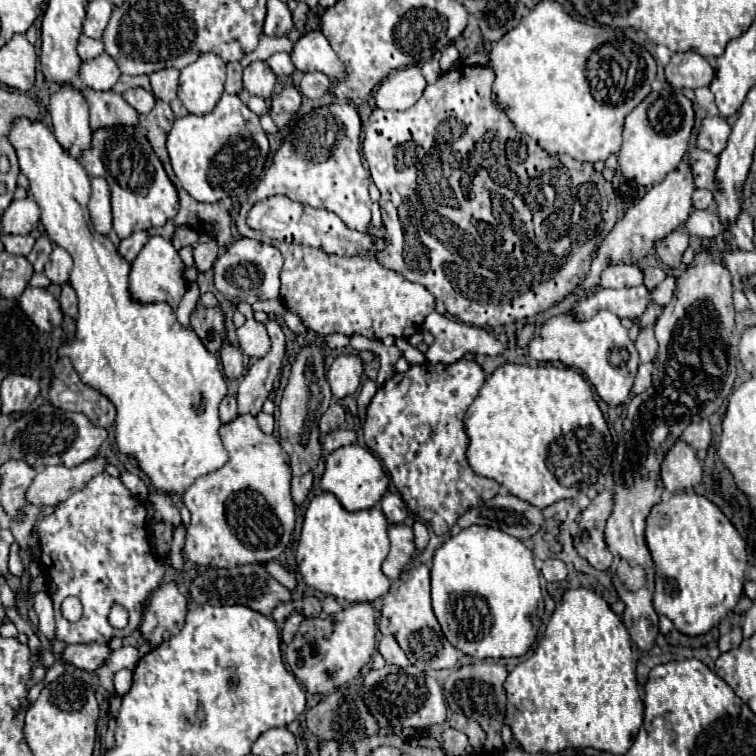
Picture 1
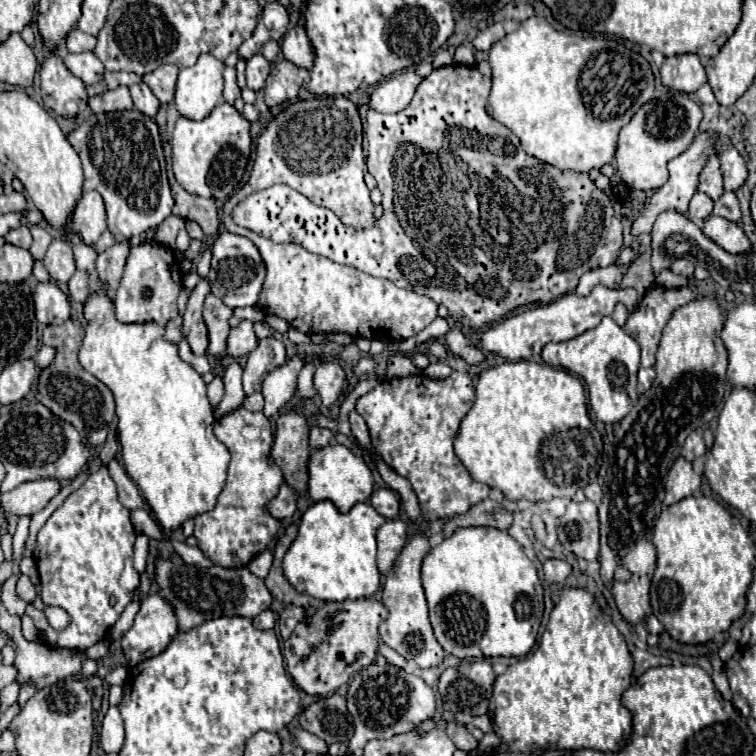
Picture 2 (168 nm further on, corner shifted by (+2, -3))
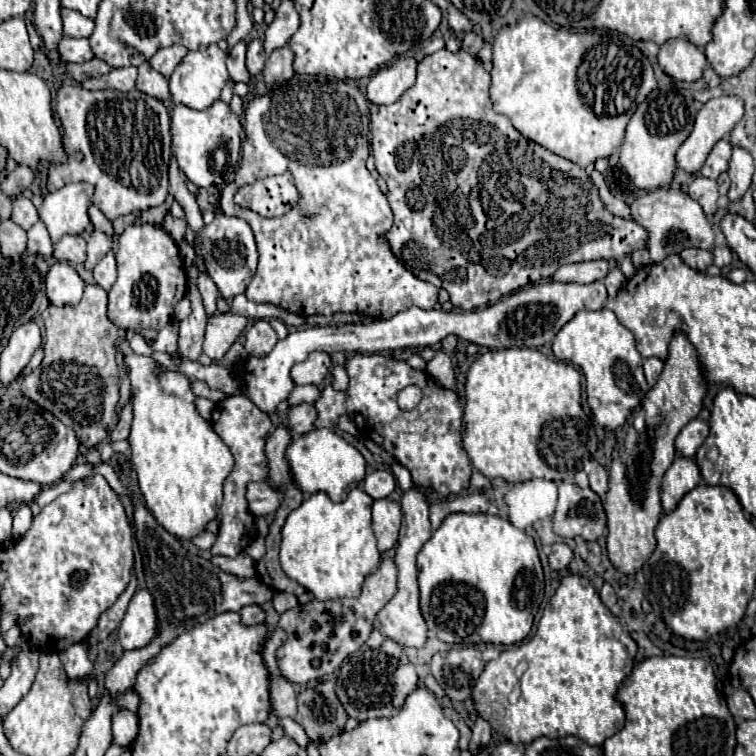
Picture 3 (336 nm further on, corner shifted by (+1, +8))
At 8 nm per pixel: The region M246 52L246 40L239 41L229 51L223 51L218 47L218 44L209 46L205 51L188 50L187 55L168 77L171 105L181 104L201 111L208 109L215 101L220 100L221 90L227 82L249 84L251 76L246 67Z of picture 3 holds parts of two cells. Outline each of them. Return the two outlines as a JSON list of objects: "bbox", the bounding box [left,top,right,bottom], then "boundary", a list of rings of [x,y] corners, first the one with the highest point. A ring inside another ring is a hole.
[{"bbox":[226,40,251,84],"boundary":[[[246,40],[239,41],[239,43],[236,43],[236,45],[228,51],[226,66],[230,75],[230,81],[233,81],[234,84],[237,82],[250,83],[251,76],[246,67],[246,52]]]},{"bbox":[168,44,230,111],"boundary":[[[218,44],[209,46],[205,51],[188,50],[187,55],[168,77],[171,105],[181,104],[201,111],[208,109],[215,101],[220,100],[221,90],[230,81],[226,66],[227,54],[228,51],[220,49]]]}]

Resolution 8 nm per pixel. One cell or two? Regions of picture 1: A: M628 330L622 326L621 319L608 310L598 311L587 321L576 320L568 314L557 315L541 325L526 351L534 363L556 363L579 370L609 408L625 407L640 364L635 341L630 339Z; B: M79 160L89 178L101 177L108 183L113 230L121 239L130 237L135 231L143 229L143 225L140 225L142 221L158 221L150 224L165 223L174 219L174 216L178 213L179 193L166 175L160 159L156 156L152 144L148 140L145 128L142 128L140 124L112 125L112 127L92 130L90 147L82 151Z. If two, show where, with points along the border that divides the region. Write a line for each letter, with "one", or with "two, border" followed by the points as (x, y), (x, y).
A: one
B: one

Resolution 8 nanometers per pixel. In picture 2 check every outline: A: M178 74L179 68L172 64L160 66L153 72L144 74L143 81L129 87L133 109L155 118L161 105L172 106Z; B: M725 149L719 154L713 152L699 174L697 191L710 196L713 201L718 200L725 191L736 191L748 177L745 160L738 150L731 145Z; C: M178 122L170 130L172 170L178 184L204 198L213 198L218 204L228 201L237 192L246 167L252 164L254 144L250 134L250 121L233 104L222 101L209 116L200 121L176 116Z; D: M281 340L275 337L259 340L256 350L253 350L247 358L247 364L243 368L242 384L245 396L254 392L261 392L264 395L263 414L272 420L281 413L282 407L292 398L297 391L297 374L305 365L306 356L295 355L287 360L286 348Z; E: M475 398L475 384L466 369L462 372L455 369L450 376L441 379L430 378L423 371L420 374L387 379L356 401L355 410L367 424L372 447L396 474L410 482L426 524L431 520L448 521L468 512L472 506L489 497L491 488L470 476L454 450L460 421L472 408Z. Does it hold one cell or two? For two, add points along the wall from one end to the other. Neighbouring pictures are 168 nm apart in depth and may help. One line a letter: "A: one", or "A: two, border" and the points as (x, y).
A: two, border (144, 81), (152, 93), (161, 104)
B: two, border (717, 154), (720, 174), (722, 176), (722, 187), (725, 190)
C: one
D: two, border (287, 361), (270, 371), (263, 378), (261, 391)
E: one

